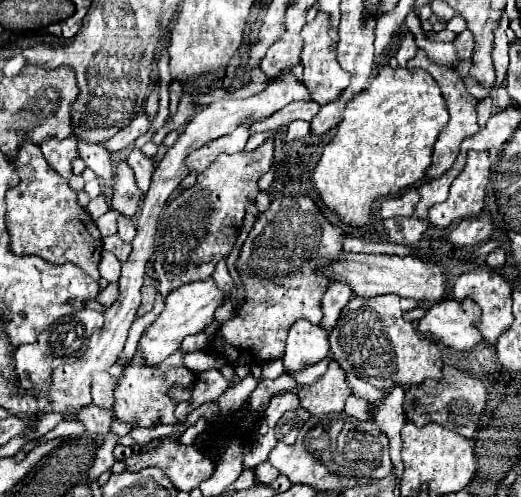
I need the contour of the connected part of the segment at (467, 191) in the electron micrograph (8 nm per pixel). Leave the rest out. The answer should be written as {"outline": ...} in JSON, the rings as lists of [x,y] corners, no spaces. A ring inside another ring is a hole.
{"outline":[[[468,152],[468,162],[462,174],[452,182],[446,202],[430,208],[428,220],[436,228],[448,228],[450,224],[478,216],[484,208],[486,186],[490,180],[488,152]]]}

